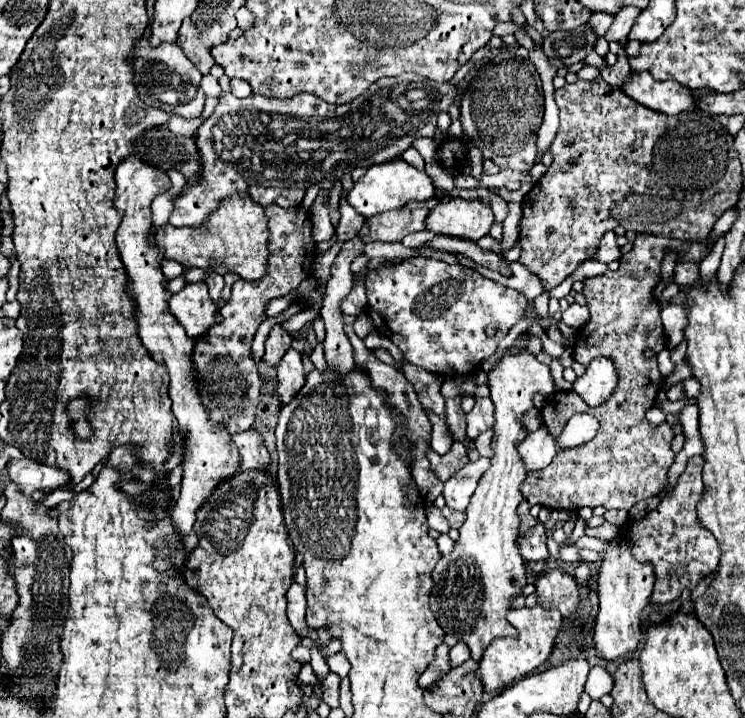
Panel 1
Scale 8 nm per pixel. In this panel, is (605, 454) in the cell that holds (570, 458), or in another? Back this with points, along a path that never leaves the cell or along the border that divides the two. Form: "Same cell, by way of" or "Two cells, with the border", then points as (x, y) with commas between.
Same cell, by way of (589, 459)

